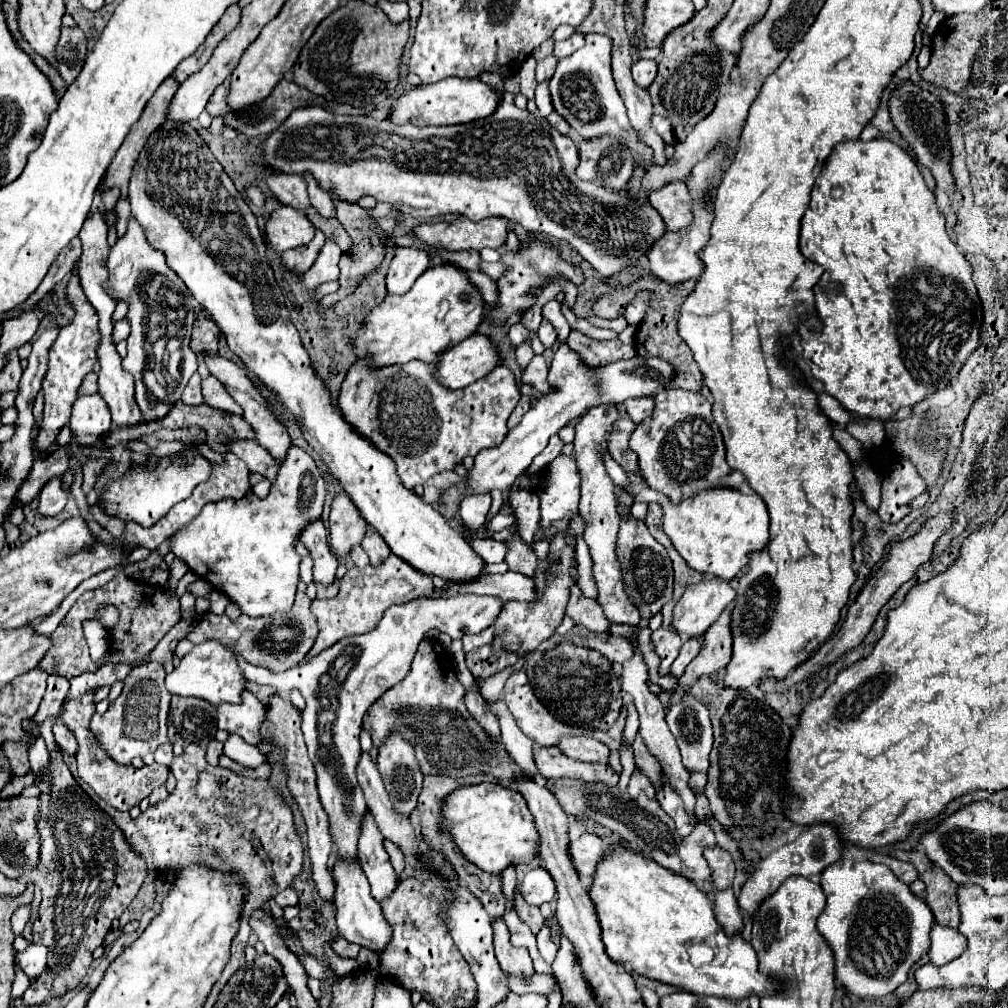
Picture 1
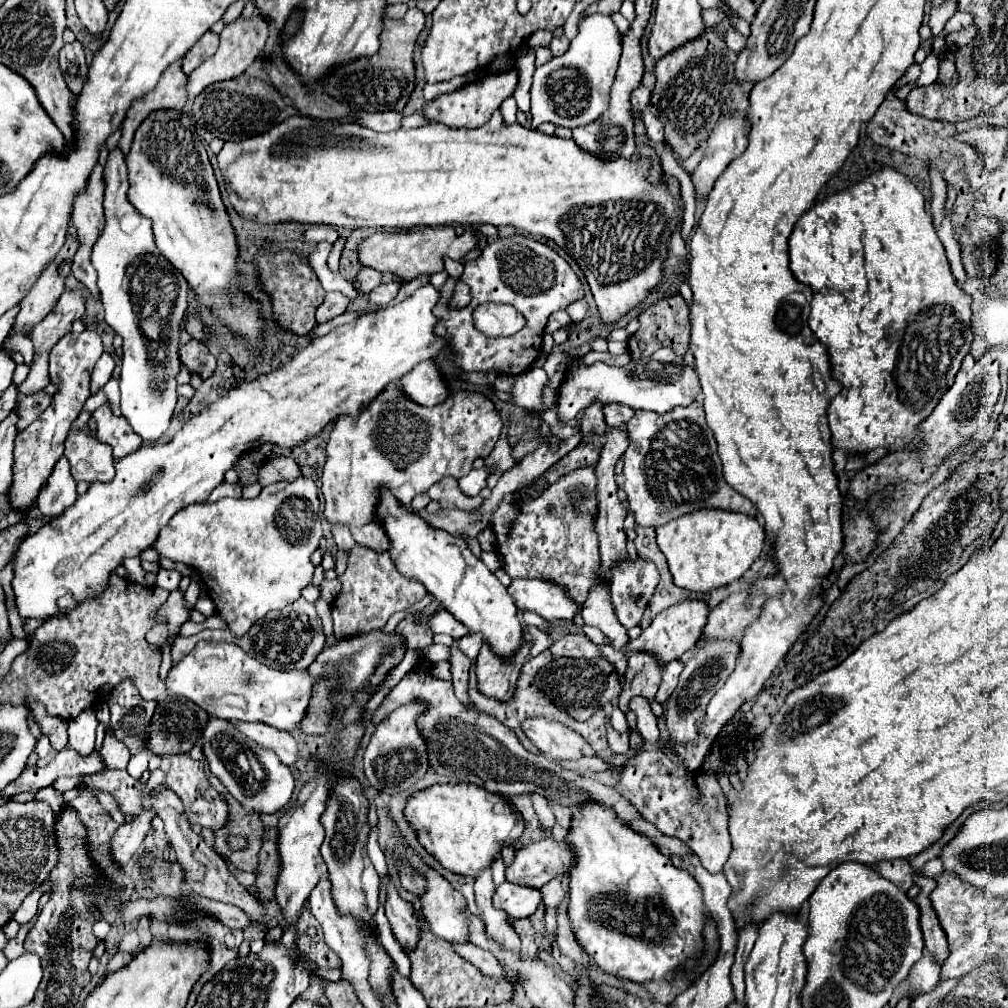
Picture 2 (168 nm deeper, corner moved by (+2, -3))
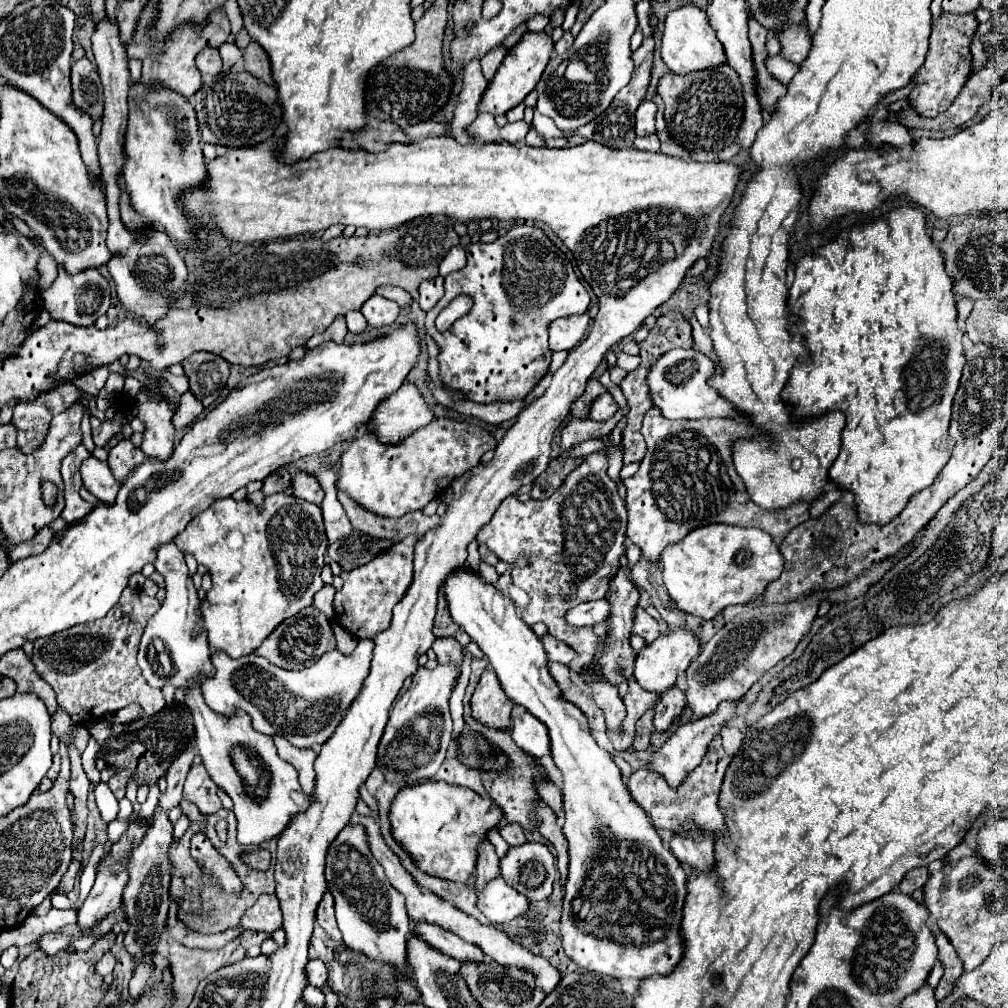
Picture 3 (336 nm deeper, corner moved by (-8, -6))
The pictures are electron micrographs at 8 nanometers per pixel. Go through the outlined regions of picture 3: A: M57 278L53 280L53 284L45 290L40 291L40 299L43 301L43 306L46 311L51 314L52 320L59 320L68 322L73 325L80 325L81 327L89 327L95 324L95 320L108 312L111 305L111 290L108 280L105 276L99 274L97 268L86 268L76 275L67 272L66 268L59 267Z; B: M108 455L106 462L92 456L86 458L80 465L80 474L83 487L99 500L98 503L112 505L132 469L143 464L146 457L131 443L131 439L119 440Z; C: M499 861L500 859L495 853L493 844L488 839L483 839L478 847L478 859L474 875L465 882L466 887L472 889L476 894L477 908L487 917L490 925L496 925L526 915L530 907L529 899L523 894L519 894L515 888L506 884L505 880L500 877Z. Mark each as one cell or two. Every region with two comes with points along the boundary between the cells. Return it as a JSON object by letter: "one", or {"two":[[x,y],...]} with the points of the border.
{"A":"one","B":{"two":[[107,461],[106,464],[110,472],[121,484]]},"C":{"two":[[474,876],[475,885],[479,888],[482,888],[490,879],[499,877]]}}

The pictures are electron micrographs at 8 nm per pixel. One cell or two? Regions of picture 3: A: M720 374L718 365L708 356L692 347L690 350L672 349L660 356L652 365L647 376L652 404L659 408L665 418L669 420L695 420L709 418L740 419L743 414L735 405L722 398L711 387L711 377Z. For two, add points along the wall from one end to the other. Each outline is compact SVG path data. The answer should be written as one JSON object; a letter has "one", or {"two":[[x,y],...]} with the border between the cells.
{"A":"one"}

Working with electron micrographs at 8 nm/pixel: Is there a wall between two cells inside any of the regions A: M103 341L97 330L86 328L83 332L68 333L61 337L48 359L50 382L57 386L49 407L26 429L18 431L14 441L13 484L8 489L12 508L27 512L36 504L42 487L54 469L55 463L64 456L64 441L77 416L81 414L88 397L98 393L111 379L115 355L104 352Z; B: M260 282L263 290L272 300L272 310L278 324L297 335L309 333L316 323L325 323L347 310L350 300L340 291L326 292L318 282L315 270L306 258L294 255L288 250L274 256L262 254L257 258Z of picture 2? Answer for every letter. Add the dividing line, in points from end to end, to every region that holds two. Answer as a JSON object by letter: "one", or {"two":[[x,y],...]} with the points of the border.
{"A":{"two":[[104,352],[96,360],[90,374],[89,389],[91,394]]},"B":{"two":[[326,292],[316,308],[316,322]]}}

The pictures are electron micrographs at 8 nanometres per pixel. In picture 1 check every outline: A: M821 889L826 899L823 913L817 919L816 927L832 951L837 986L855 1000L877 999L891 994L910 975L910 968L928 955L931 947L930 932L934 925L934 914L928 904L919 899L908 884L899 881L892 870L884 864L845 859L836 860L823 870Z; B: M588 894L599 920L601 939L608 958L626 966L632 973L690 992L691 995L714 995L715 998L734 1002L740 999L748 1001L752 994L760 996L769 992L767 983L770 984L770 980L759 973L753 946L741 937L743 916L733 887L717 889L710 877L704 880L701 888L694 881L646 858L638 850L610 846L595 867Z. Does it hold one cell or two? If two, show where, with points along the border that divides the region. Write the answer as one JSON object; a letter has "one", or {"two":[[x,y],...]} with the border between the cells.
{"A":"one","B":{"two":[[702,887],[711,901],[716,922],[722,930],[728,936],[735,933],[740,935]]}}

